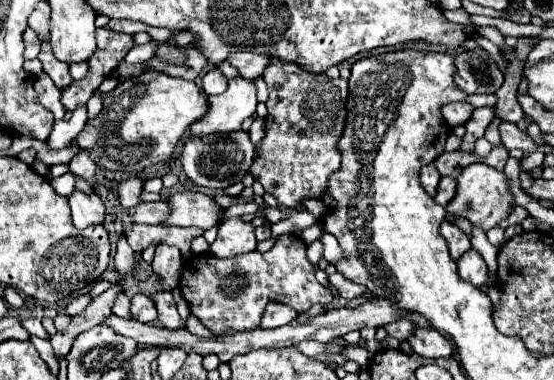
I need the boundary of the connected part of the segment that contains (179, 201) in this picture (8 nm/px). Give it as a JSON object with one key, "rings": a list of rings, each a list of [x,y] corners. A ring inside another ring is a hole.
{"rings":[[[192,190],[176,192],[168,198],[168,202],[172,204],[172,214],[166,224],[174,226],[198,226],[202,230],[208,230],[218,224],[224,212],[212,196]]]}

